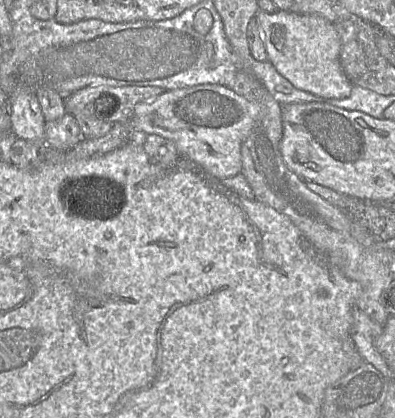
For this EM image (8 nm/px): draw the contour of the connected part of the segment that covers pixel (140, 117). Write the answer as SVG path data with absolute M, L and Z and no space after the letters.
M201 84L168 90L151 102L137 104L129 121L133 137L140 138L142 143L149 134L170 139L175 142L181 158L196 163L216 179L225 179L241 172L241 145L257 116L258 107L228 86Z

